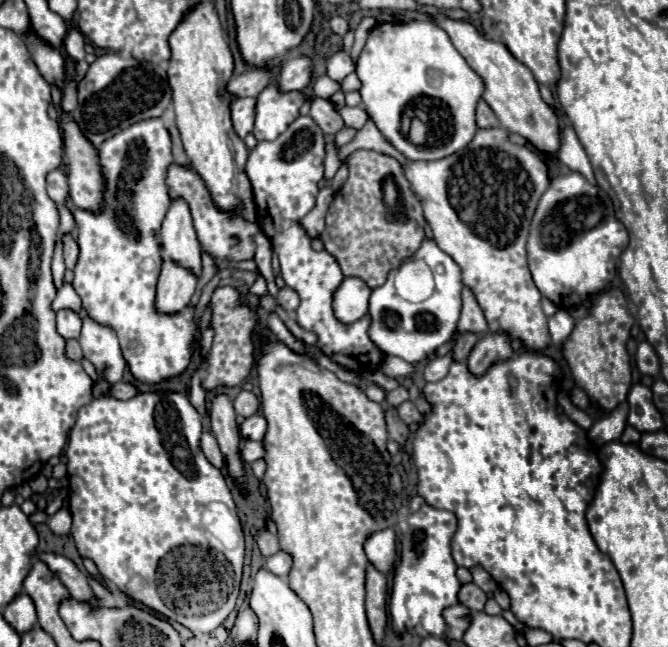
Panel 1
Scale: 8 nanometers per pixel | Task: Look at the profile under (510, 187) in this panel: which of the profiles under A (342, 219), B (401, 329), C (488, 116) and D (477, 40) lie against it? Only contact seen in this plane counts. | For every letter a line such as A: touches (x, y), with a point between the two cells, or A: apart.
A: touches (415, 195)
B: touches (451, 259)
C: touches (489, 127)
D: touches (537, 150)

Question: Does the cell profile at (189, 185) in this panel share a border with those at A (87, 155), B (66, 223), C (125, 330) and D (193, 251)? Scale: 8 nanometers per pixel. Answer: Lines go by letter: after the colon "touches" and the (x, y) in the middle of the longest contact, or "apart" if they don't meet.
A: apart
B: apart
C: touches (166, 183)
D: touches (191, 220)

